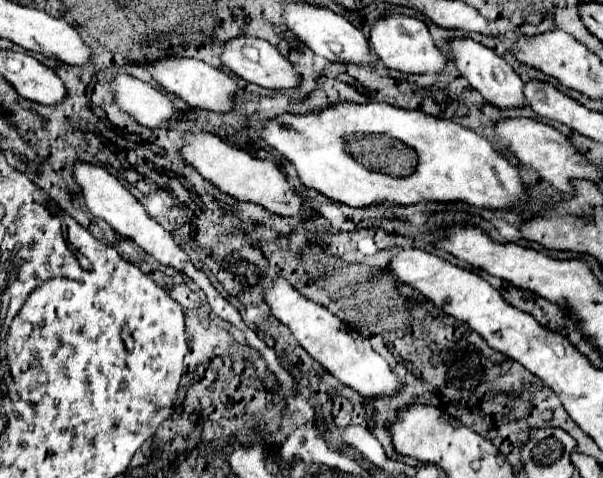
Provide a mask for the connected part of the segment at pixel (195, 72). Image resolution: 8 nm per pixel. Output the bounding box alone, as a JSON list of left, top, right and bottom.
[143,57,239,113]

